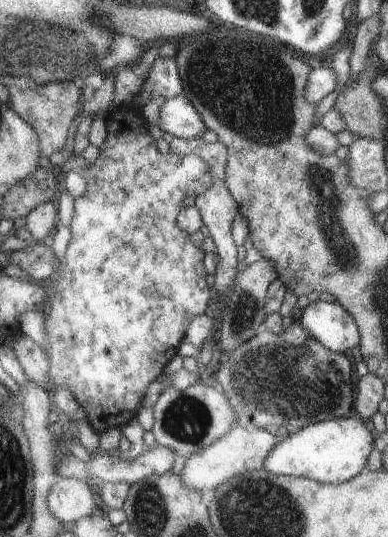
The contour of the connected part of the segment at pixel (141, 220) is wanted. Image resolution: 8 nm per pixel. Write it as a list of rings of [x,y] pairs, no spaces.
[[[127,126],[113,136],[111,134],[106,136],[97,148],[99,149],[97,158],[80,169],[86,187],[81,196],[74,198],[74,213],[68,226],[71,236],[64,258],[62,258],[61,264],[58,264],[54,274],[55,281],[47,287],[48,297],[44,305],[43,328],[49,344],[46,355],[48,360],[46,385],[48,388],[45,390],[52,393],[58,386],[65,386],[77,401],[78,406],[83,409],[83,412],[86,412],[89,428],[99,434],[108,428],[121,428],[122,424],[135,416],[146,391],[147,383],[150,383],[159,373],[163,372],[166,364],[176,355],[189,321],[194,316],[210,311],[211,290],[205,283],[206,273],[203,271],[202,265],[204,254],[201,248],[191,244],[189,235],[180,231],[174,222],[178,212],[182,209],[183,198],[191,196],[196,199],[211,186],[212,180],[208,166],[201,157],[192,154],[177,155],[170,150],[166,154],[159,153],[155,148],[153,138],[147,131],[147,126],[146,130]]]

